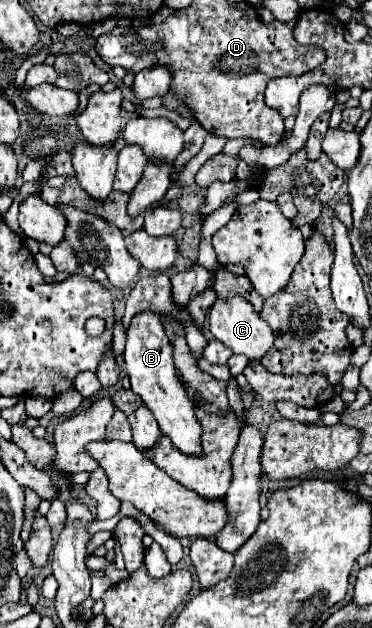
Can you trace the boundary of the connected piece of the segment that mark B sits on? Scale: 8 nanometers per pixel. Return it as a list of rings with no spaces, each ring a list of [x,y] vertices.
[[[138,312],[126,330],[126,372],[132,382],[132,390],[144,400],[144,406],[154,414],[158,426],[170,442],[186,456],[202,456],[202,426],[194,414],[194,402],[188,398],[182,382],[174,372],[172,346],[164,332],[160,314]]]

